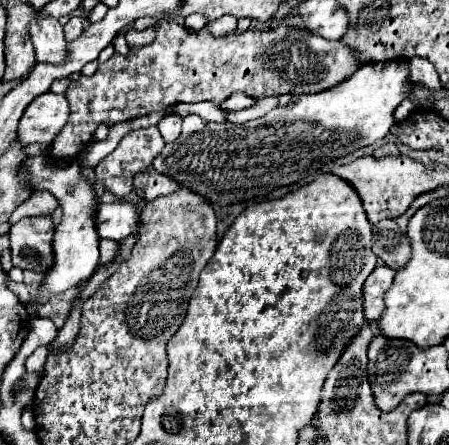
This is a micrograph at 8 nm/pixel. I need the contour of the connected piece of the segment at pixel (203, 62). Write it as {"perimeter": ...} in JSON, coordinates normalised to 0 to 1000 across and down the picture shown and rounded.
{"perimeter":[[[390,43],[359,47],[359,52],[350,56],[350,83],[345,83],[345,92],[341,92],[336,101],[327,101],[327,106],[301,106],[301,110],[292,110],[292,119],[287,119],[287,124],[265,124],[265,119],[256,119],[243,137],[225,142],[225,146],[220,146],[220,155],[216,155],[203,173],[180,169],[180,178],[176,178],[176,182],[158,182],[158,187],[154,187],[145,218],[149,218],[154,240],[158,240],[158,263],[154,263],[149,281],[140,285],[140,294],[136,294],[136,299],[122,308],[122,317],[114,321],[114,353],[118,353],[122,362],[163,362],[163,357],[171,357],[171,353],[176,353],[176,344],[180,344],[180,339],[189,339],[189,330],[207,317],[212,290],[216,290],[225,276],[234,276],[234,281],[243,281],[243,285],[247,285],[247,281],[256,281],[256,276],[287,272],[287,267],[301,267],[301,263],[327,258],[327,254],[350,249],[350,245],[372,245],[372,240],[394,236],[394,231],[470,227],[470,231],[479,231],[479,236],[492,236],[492,231],[497,231],[514,209],[528,209],[528,204],[537,204],[537,209],[546,209],[546,213],[555,213],[555,218],[604,218],[604,213],[630,213],[630,209],[653,209],[653,213],[670,213],[670,209],[710,209],[710,204],[719,204],[719,200],[733,200],[733,196],[742,196],[742,191],[759,187],[759,182],[764,182],[764,178],[773,178],[773,173],[782,173],[782,169],[786,169],[804,146],[808,146],[808,142],[804,142],[804,137],[795,137],[795,133],[786,128],[782,110],[777,110],[777,106],[768,106],[759,92],[728,92],[728,88],[719,88],[719,83],[710,83],[710,79],[688,74],[684,65],[653,65],[653,61],[621,56],[621,61],[555,65],[555,70],[546,70],[546,74],[523,70],[523,74],[514,74],[514,79],[501,79],[501,83],[479,88],[479,83],[474,83],[474,79],[465,79],[461,70],[425,74],[425,70],[416,70],[403,52],[394,52]]]}

